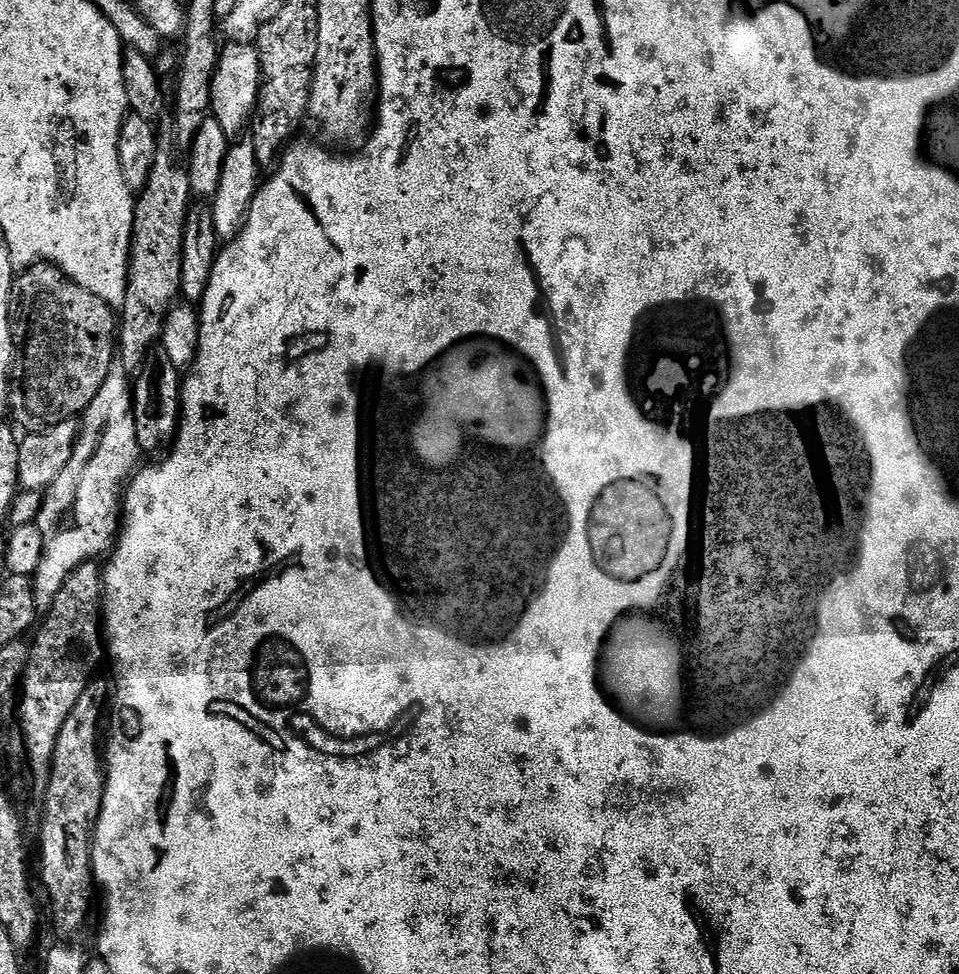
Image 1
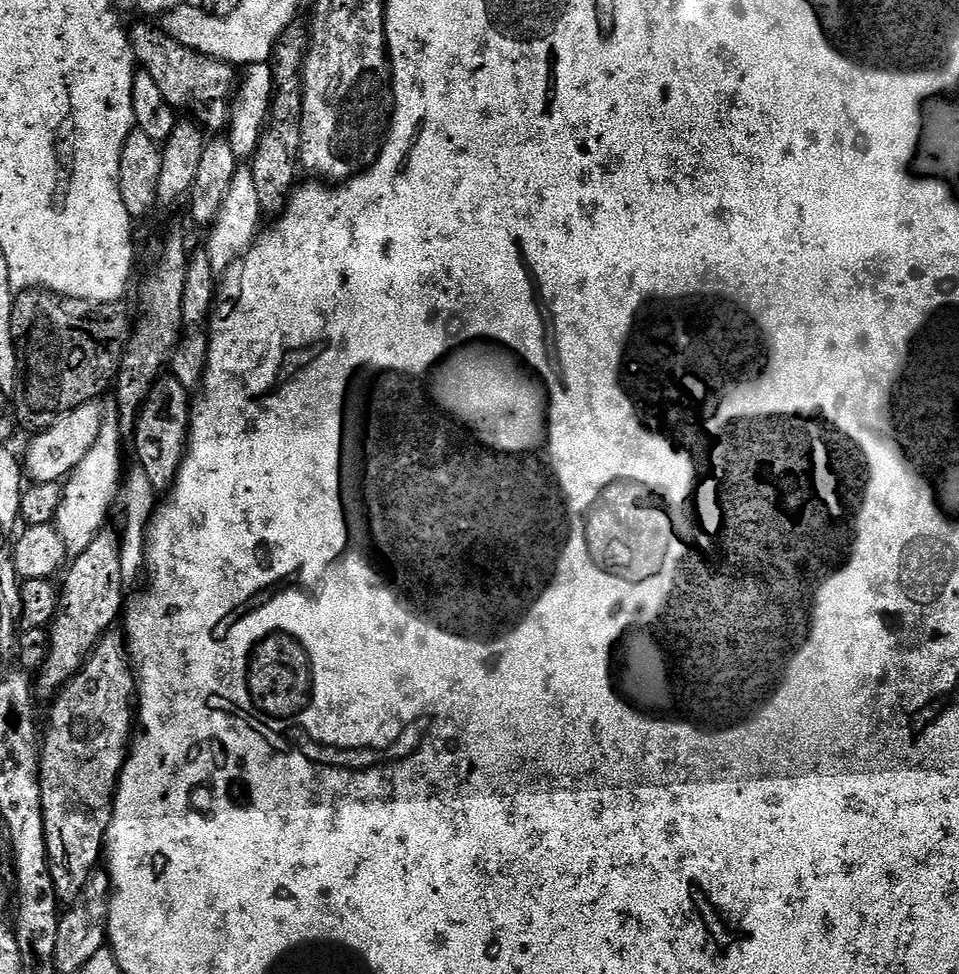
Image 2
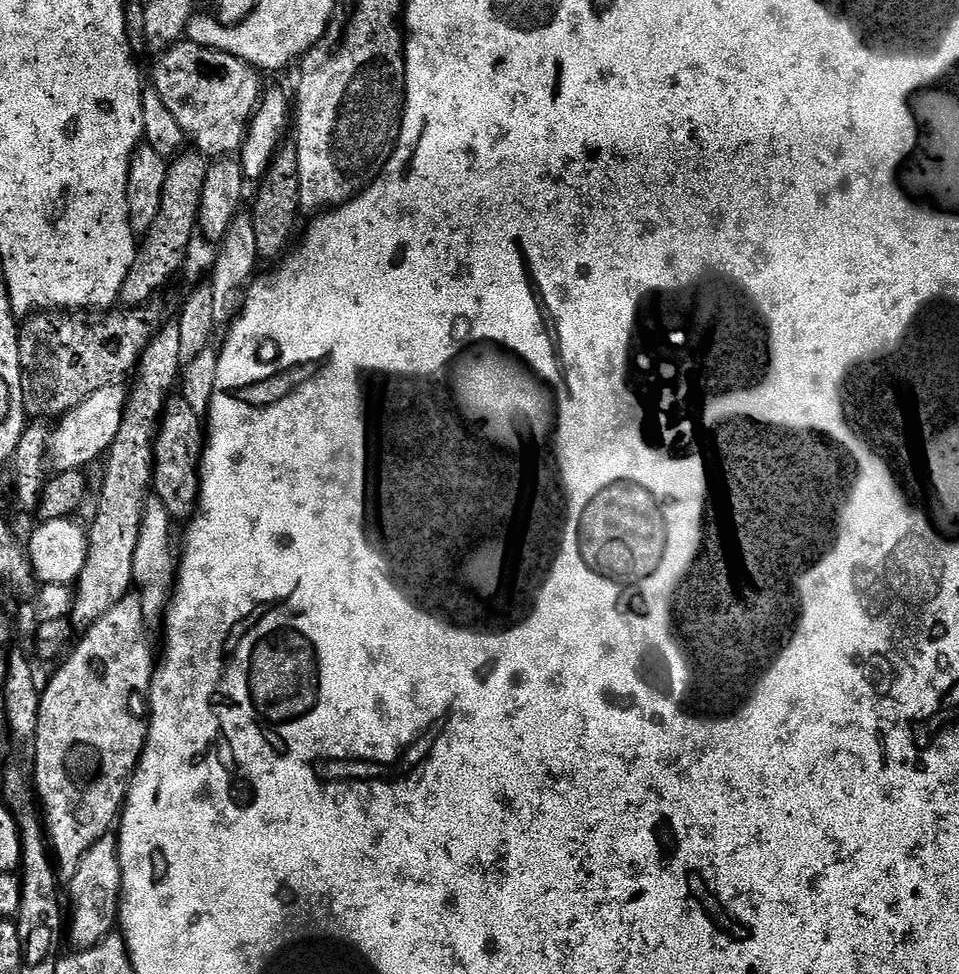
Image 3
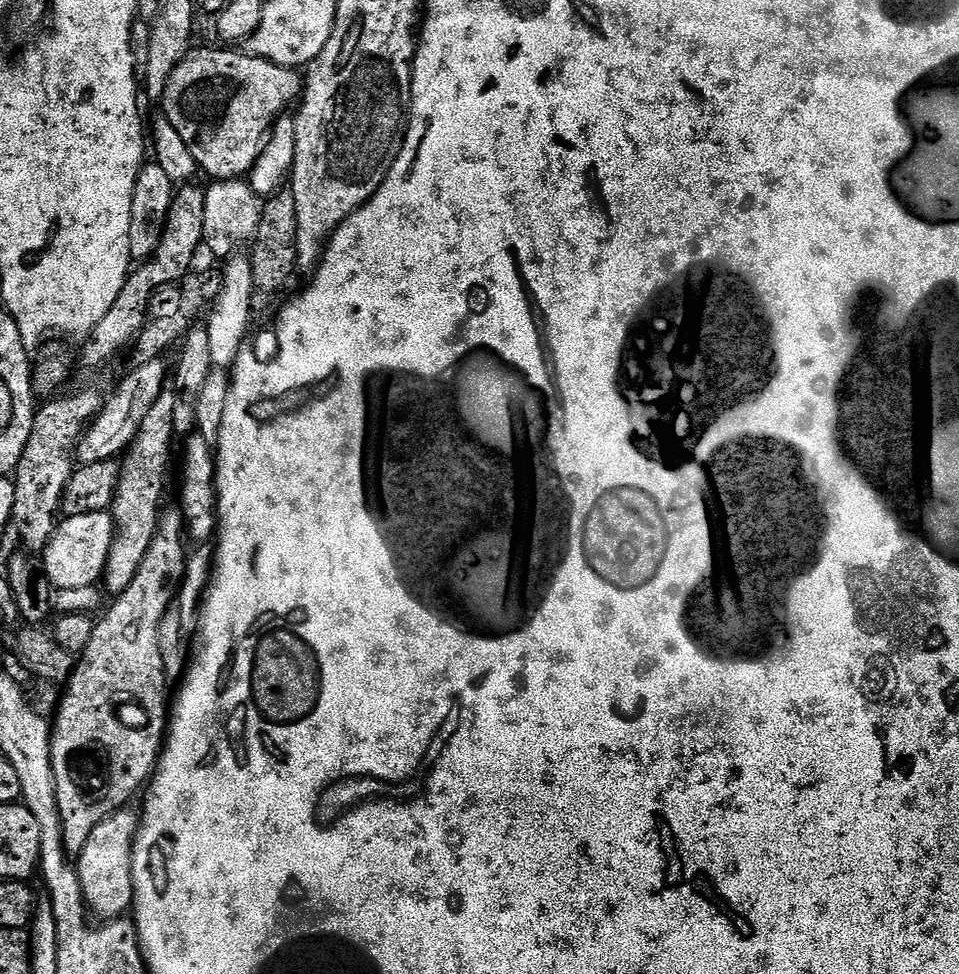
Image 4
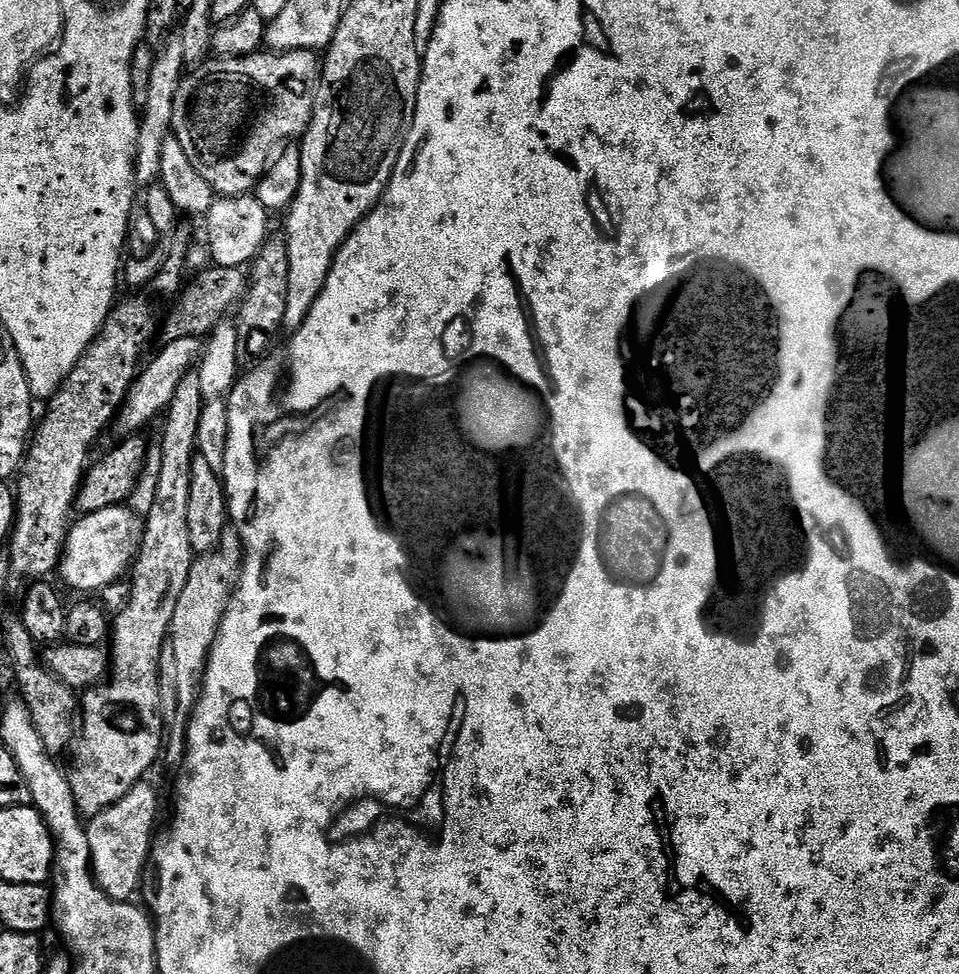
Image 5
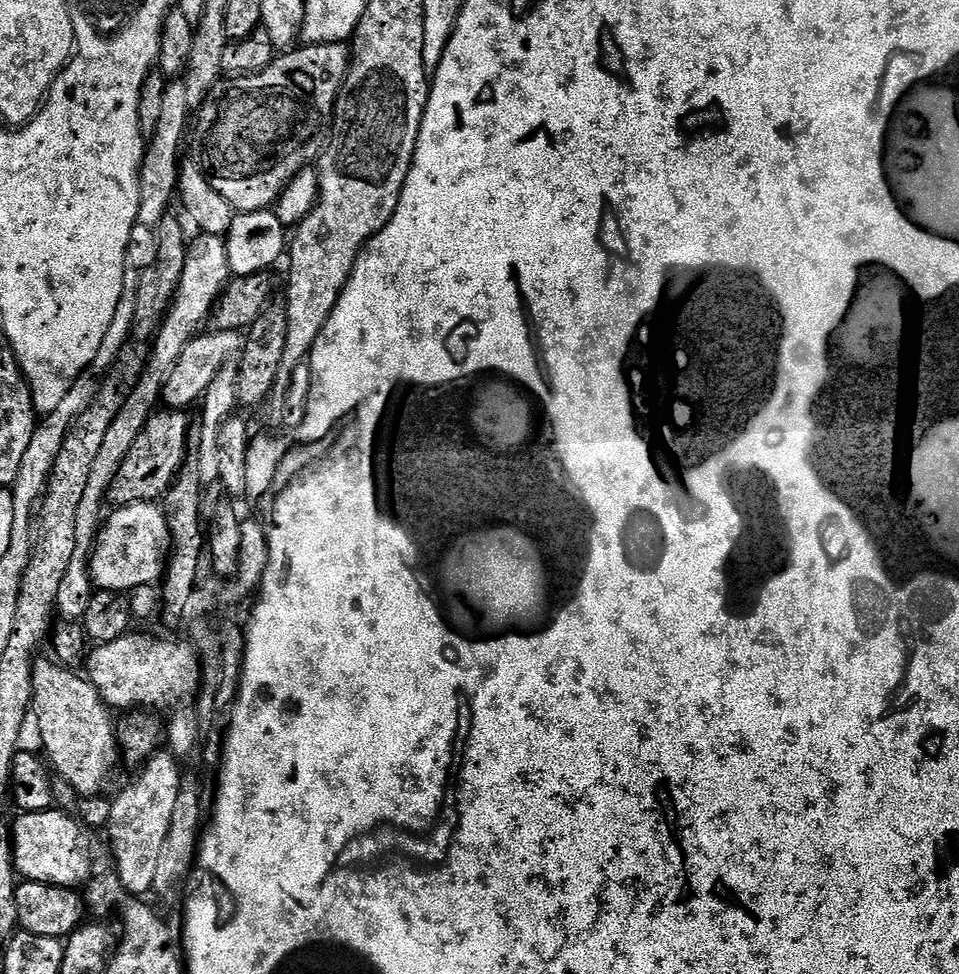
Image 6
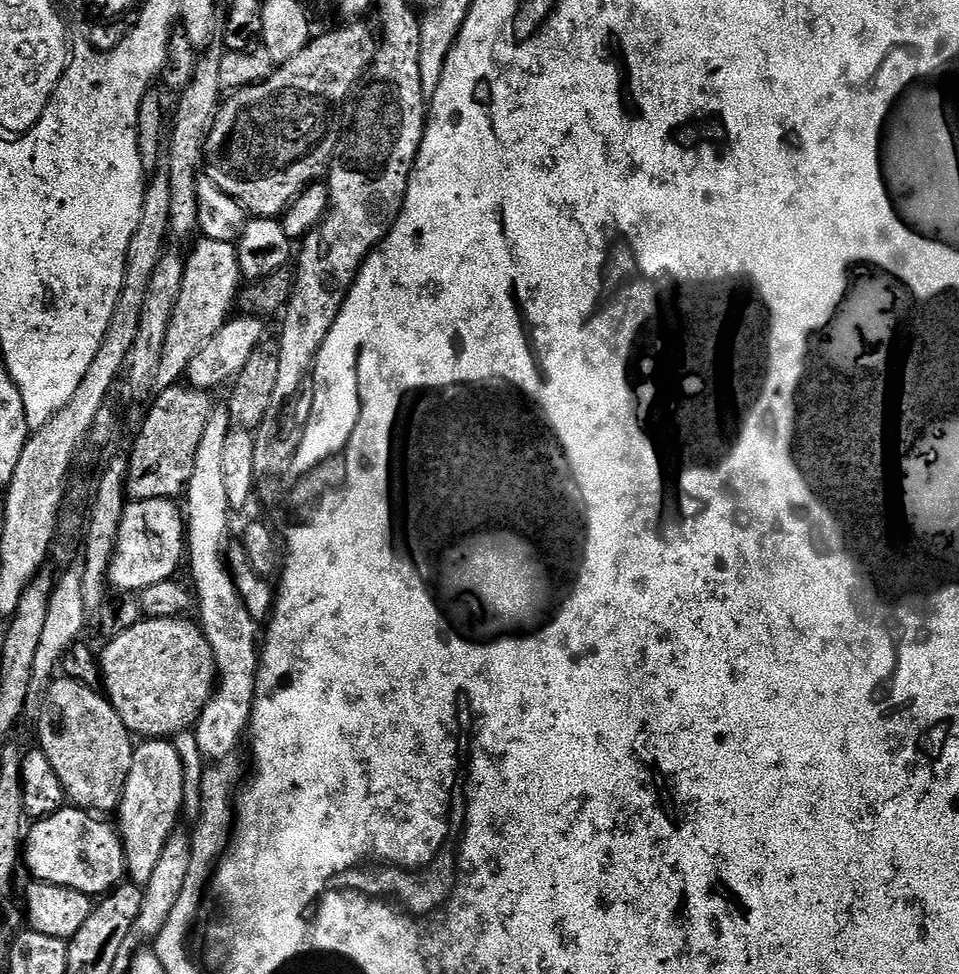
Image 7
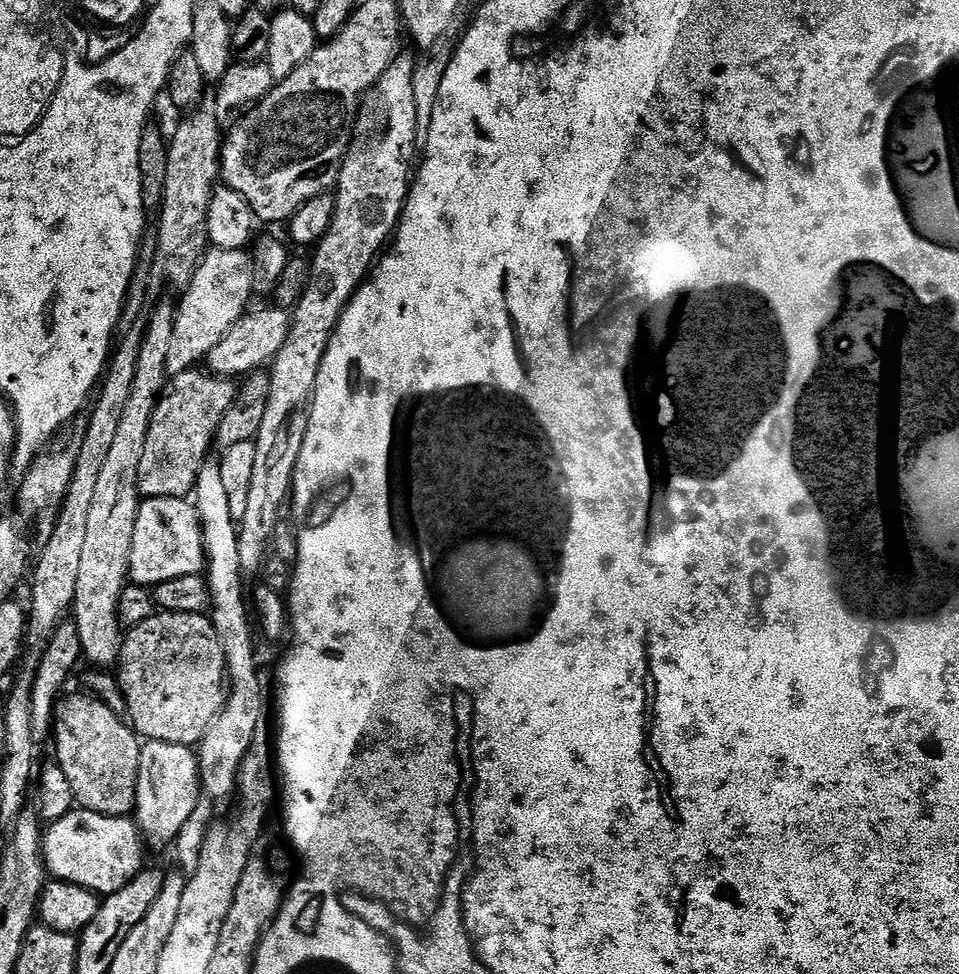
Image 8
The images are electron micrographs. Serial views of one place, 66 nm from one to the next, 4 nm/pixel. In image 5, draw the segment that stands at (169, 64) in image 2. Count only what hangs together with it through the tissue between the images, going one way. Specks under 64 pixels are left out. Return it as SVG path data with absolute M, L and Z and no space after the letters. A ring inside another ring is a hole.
M261 50L251 56L230 56L227 58L205 59L203 62L195 65L195 67L183 77L178 86L177 93L174 95L172 132L176 136L178 142L182 144L182 148L186 152L186 157L190 160L190 165L194 166L195 170L198 170L198 174L200 174L202 178L206 178L206 182L210 182L213 193L215 193L217 197L239 197L249 195L249 193L255 189L256 185L259 184L264 173L268 171L270 161L273 159L277 149L285 142L296 142L303 137L304 132L308 129L308 124L312 120L312 107L316 101L316 86L321 76L322 64L316 52L278 53L271 50Z

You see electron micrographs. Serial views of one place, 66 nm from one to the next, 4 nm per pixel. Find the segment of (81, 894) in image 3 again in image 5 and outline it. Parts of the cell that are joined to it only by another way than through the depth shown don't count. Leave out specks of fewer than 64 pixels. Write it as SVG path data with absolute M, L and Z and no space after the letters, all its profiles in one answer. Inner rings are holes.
M141 782L132 787L125 798L89 819L86 827L92 874L110 899L131 901L135 897L144 866L146 868L150 860L157 818L158 796L148 782Z

